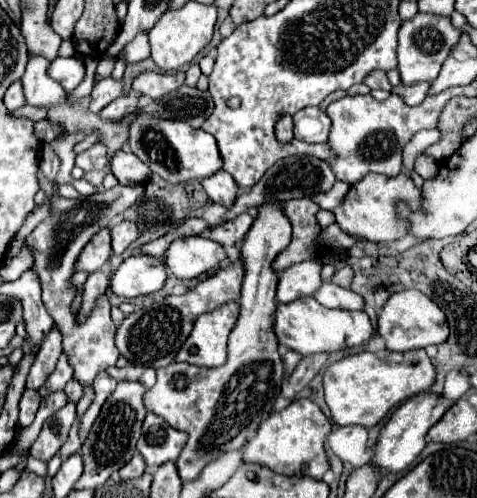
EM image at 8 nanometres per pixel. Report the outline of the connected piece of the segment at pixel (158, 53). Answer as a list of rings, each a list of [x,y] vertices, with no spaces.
[[[188,2],[180,10],[168,10],[150,30],[150,46],[152,46],[152,60],[162,70],[176,70],[188,62],[212,40],[216,24],[216,6],[214,4],[200,4]]]

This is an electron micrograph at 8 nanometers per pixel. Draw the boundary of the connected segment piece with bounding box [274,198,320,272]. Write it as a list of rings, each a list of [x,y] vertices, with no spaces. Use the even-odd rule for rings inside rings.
[[[298,198],[284,202],[284,212],[292,222],[292,242],[290,246],[274,260],[276,272],[284,272],[288,266],[318,258],[318,248],[314,248],[314,240],[320,234],[320,226],[316,224],[316,212],[320,206],[310,198]]]

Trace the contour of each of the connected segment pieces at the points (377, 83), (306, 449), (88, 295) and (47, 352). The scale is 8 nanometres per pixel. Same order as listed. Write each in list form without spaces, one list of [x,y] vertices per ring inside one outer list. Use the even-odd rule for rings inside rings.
[[[374,70],[364,78],[364,84],[370,88],[382,88],[382,90],[392,90],[392,86],[388,84],[386,72],[384,70]]]
[[[298,398],[294,404],[286,406],[282,412],[272,414],[264,424],[260,424],[258,434],[242,450],[242,460],[270,468],[276,474],[284,476],[310,476],[322,480],[324,472],[330,468],[328,456],[324,450],[326,436],[330,434],[332,424],[324,412],[308,398]]]
[[[96,270],[88,276],[86,284],[84,284],[84,302],[82,302],[82,312],[80,314],[88,314],[88,308],[92,308],[92,300],[96,300],[96,296],[100,292],[106,292],[110,280],[106,276],[104,270]]]
[[[54,324],[40,346],[40,352],[36,354],[36,360],[34,360],[28,380],[26,380],[26,388],[38,390],[46,382],[46,378],[54,372],[60,354],[62,354],[62,332]]]

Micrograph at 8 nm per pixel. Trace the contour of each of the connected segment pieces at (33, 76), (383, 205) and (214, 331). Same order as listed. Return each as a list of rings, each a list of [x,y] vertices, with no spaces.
[[[30,56],[22,76],[26,102],[32,106],[54,106],[66,98],[66,90],[48,76],[50,60],[44,56]]]
[[[368,174],[360,182],[352,184],[344,200],[332,210],[336,216],[338,226],[348,232],[354,238],[366,238],[376,242],[392,242],[402,236],[406,236],[406,224],[396,216],[396,200],[406,200],[410,206],[420,206],[420,190],[414,186],[414,182],[398,174],[394,178],[380,176],[380,174]]]
[[[228,302],[212,312],[202,314],[188,340],[182,344],[176,360],[194,366],[222,366],[226,362],[228,334],[238,320],[238,304]]]

